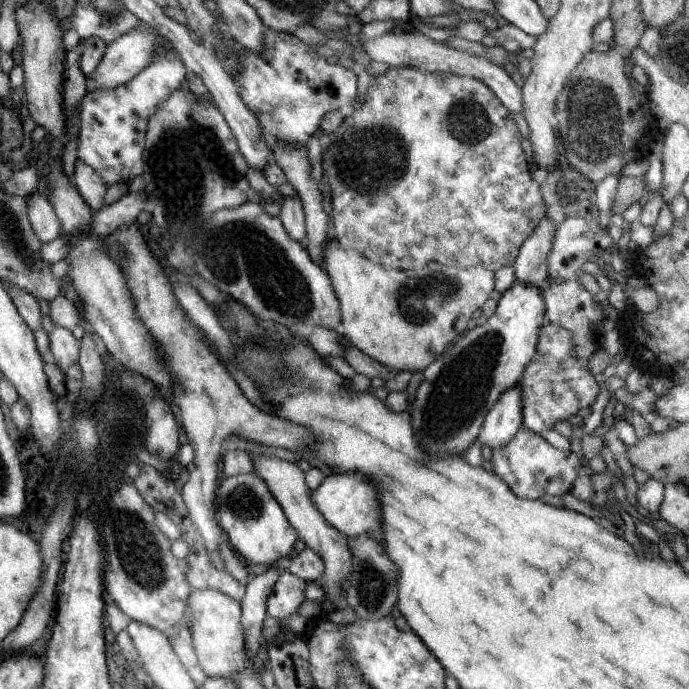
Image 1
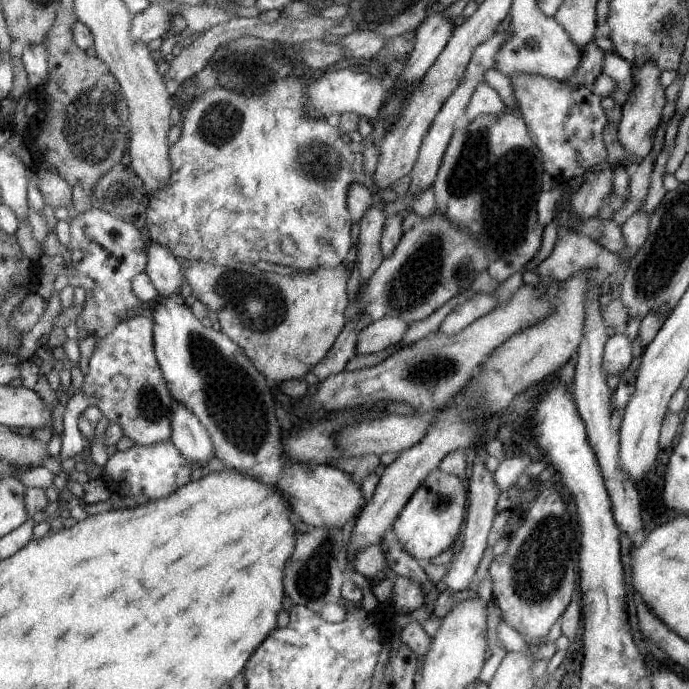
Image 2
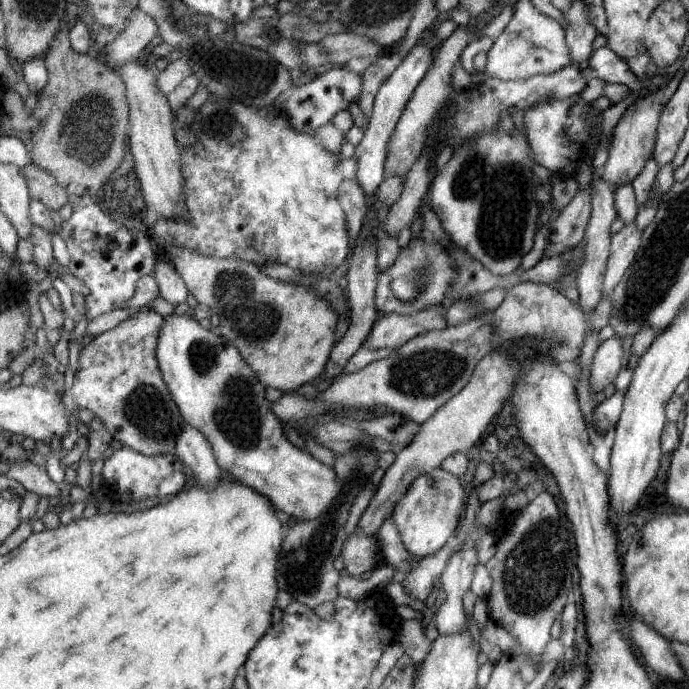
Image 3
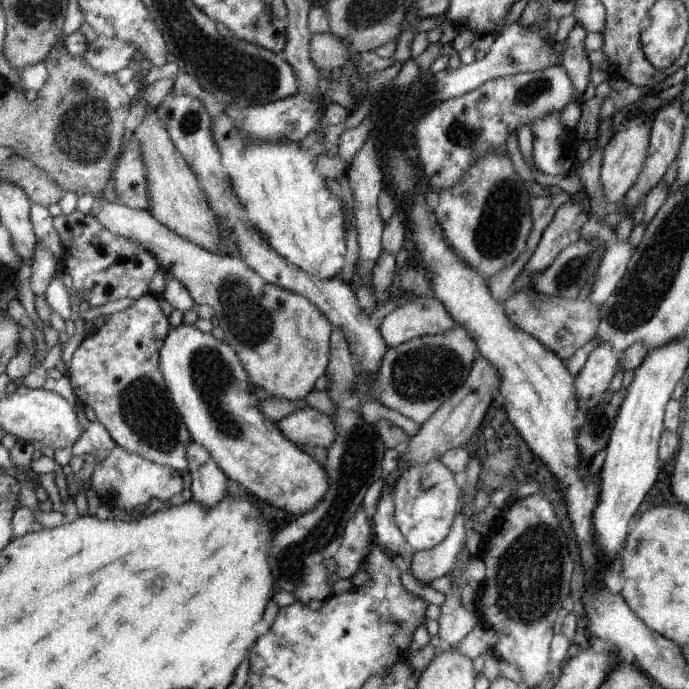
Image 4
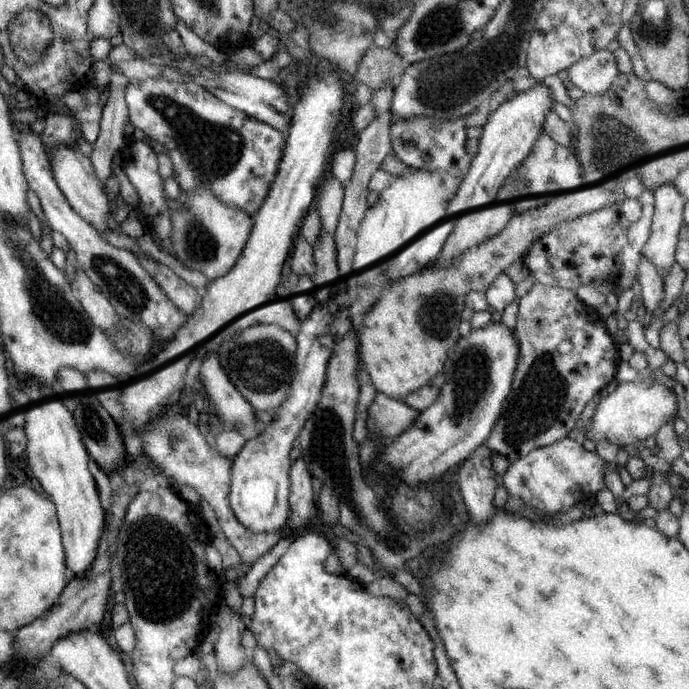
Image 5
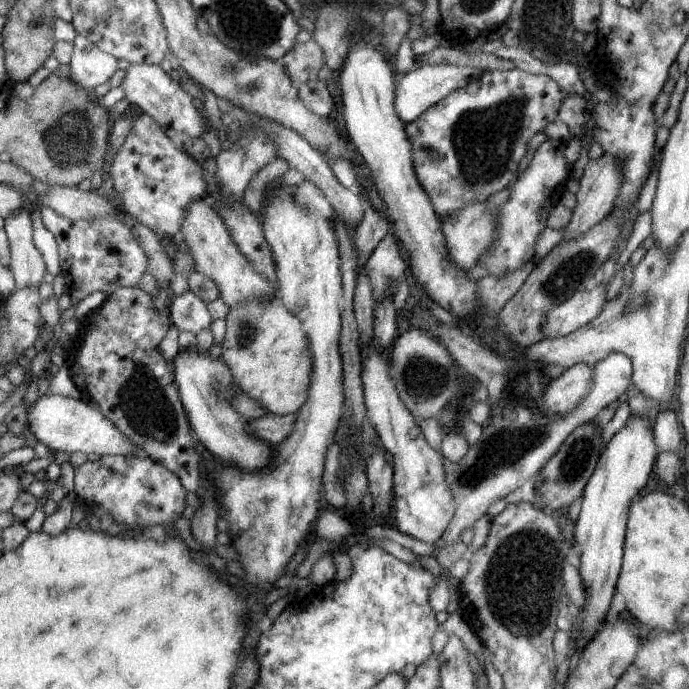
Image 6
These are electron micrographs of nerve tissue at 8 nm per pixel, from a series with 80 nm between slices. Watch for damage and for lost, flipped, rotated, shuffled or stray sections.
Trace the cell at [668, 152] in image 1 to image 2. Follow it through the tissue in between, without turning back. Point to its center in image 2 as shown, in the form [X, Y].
[13, 174]

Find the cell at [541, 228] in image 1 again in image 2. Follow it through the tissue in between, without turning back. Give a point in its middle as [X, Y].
[166, 272]

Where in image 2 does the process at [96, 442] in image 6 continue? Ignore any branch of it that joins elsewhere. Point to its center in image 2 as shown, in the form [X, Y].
[15, 407]

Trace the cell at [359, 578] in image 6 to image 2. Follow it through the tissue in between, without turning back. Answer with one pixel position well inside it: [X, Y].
[312, 661]

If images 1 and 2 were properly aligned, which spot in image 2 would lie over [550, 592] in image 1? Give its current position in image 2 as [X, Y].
[138, 592]

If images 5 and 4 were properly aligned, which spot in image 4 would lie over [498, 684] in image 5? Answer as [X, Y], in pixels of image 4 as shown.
[188, 688]

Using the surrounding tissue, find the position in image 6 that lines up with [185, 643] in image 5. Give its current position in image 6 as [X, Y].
[500, 651]

